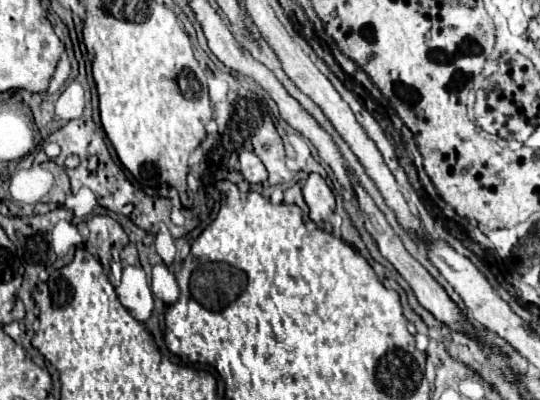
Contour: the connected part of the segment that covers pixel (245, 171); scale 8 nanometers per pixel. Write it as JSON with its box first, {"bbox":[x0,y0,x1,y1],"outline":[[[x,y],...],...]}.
{"bbox":[240,151,268,183],"outline":[[[242,151],[240,153],[240,173],[244,175],[244,179],[248,183],[262,183],[268,179],[268,171],[264,167],[264,163],[250,151]]]}

